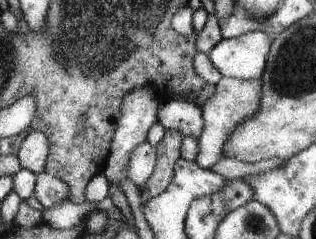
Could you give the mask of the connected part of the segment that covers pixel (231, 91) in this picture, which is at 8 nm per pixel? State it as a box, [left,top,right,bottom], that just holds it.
[195,77,263,169]

